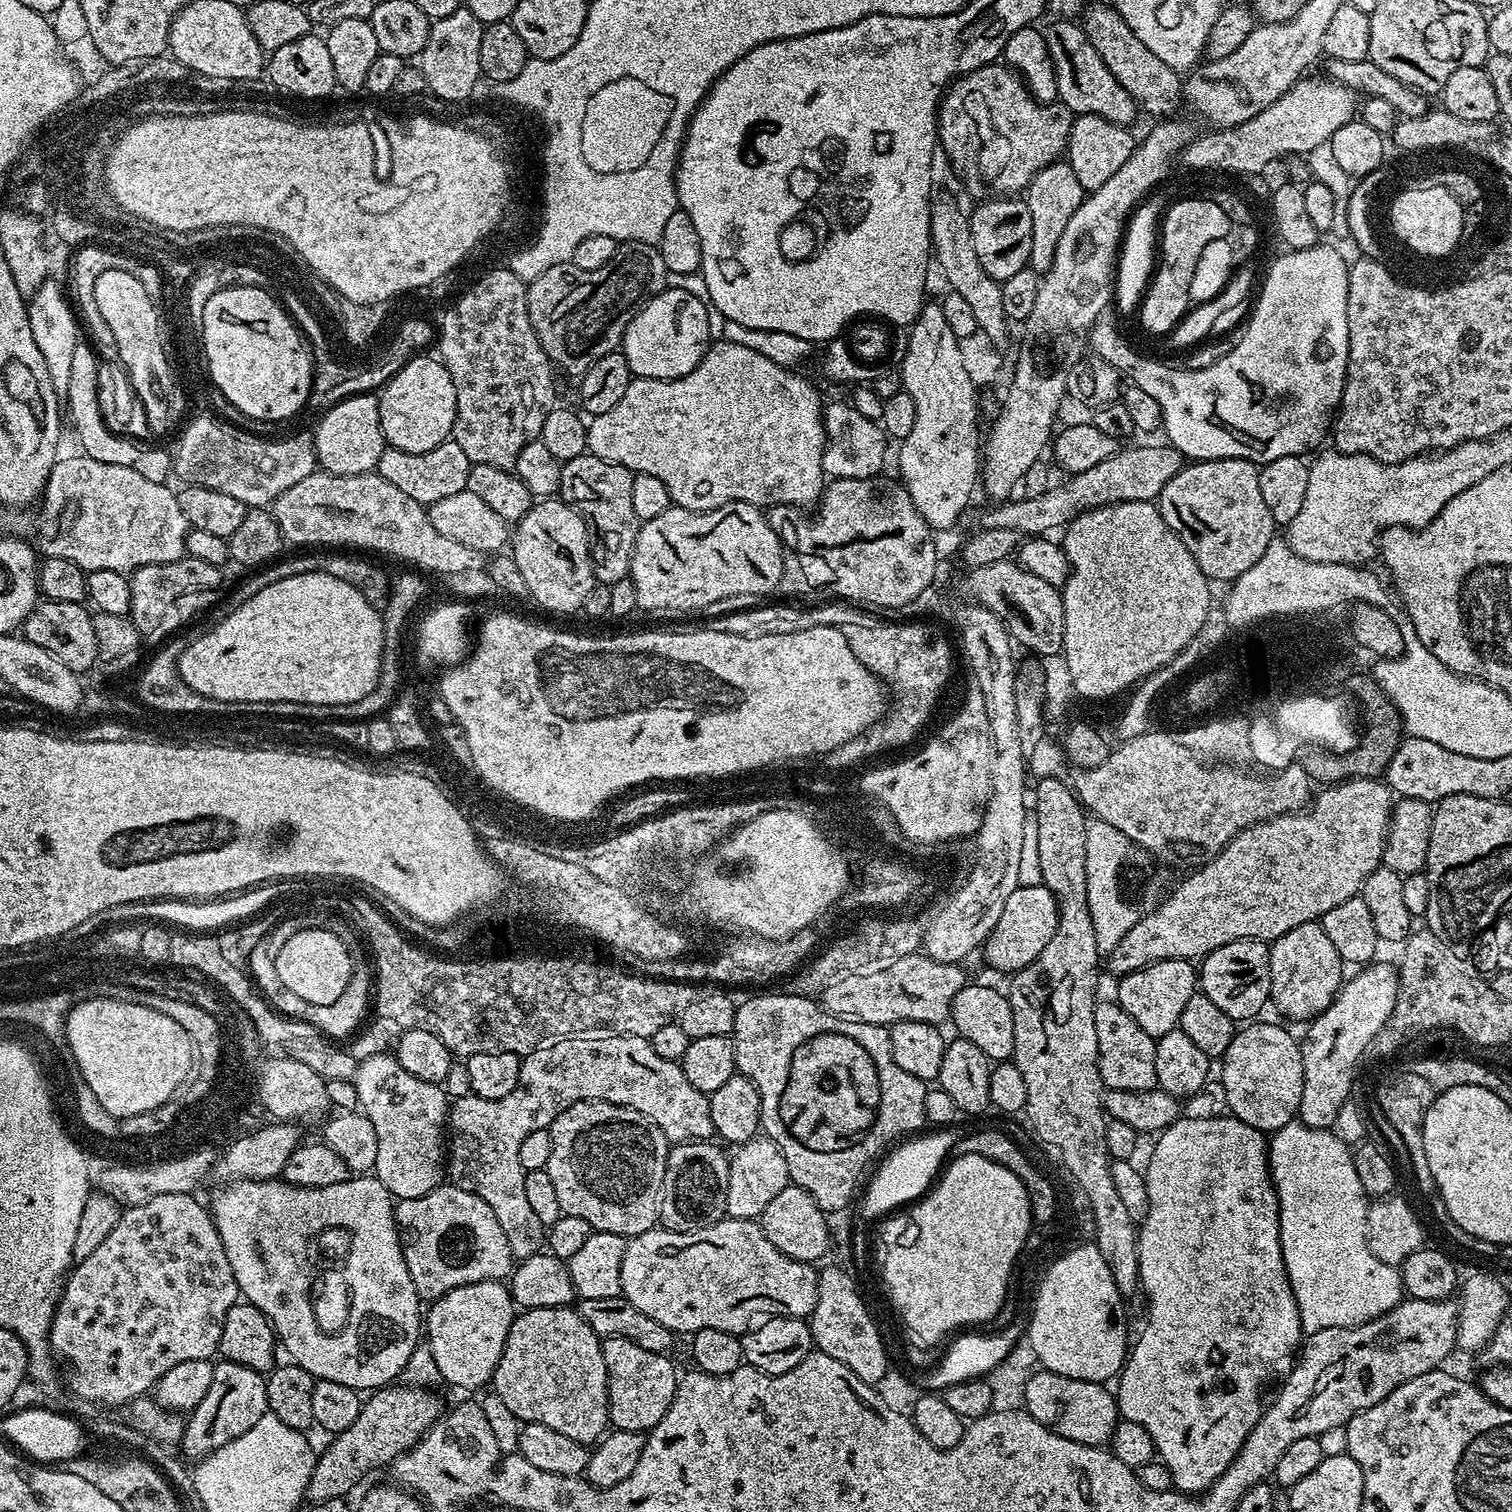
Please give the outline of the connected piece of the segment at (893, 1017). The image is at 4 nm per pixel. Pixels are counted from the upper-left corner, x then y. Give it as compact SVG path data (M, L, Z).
M915 952L906 958L898 958L886 970L877 970L874 974L854 974L854 978L845 978L835 986L826 986L822 994L824 1009L830 1014L841 1016L844 1020L861 1020L867 1024L891 1026L898 1022L926 1022L927 1024L943 1025L952 1015L952 1003L966 983L963 967L960 964L938 962L926 954Z

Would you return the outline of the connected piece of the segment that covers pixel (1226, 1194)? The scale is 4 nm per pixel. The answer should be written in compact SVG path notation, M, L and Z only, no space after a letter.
M1184 1114L1155 1137L1156 1145L1148 1156L1148 1169L1144 1168L1142 1172L1146 1195L1149 1198L1148 1212L1139 1221L1136 1238L1140 1271L1138 1284L1142 1289L1142 1296L1144 1292L1145 1298L1148 1299L1148 1321L1145 1322L1140 1337L1137 1340L1135 1337L1114 1384L1119 1415L1130 1422L1138 1422L1138 1426L1142 1426L1142 1430L1150 1434L1152 1444L1156 1448L1156 1456L1170 1470L1173 1489L1189 1494L1204 1492L1222 1474L1226 1474L1238 1450L1242 1450L1250 1430L1254 1430L1258 1418L1262 1418L1270 1393L1285 1376L1292 1373L1294 1357L1302 1344L1298 1306L1282 1258L1280 1207L1276 1197L1276 1187L1272 1185L1272 1171L1268 1169L1269 1141L1265 1133L1259 1132L1254 1126L1246 1126L1246 1122L1242 1122L1237 1116L1223 1115L1188 1116Z

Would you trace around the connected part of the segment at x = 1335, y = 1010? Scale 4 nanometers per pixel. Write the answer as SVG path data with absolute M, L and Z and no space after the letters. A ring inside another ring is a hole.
M1373 962L1357 976L1349 975L1336 992L1325 1012L1307 1025L1308 1033L1302 1036L1302 1102L1298 1119L1311 1128L1331 1129L1338 1118L1338 1110L1353 1095L1352 1083L1356 1080L1356 1063L1365 1059L1370 1040L1378 1034L1394 1009L1398 994L1397 969L1388 964Z

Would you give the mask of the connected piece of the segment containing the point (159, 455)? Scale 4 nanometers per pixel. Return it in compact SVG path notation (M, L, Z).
M82 342L74 350L70 370L70 382L66 393L66 416L72 419L72 428L80 439L79 451L98 462L106 462L110 466L126 466L126 470L135 470L149 482L168 484L174 472L174 456L164 448L155 448L152 442L129 440L127 436L114 434L106 426L98 406L98 370L102 363L95 347L91 343Z

